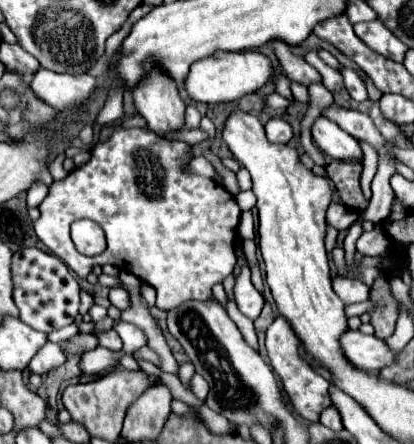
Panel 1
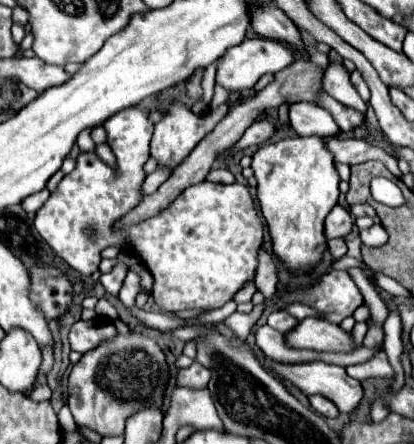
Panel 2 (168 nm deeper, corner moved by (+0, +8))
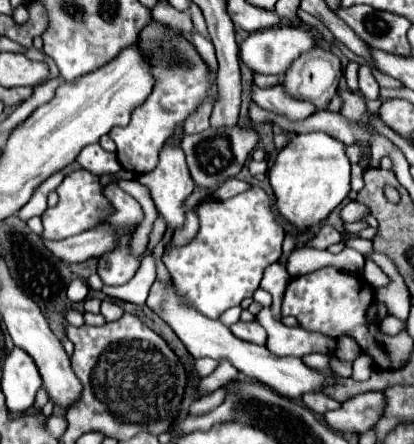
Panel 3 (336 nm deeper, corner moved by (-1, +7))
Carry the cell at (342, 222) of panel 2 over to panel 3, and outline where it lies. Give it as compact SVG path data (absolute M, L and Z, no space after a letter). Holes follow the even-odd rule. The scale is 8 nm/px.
M322 225L320 231L306 243L306 247L312 247L312 249L326 249L330 247L332 243L340 243L342 241L342 235L330 227L330 225Z

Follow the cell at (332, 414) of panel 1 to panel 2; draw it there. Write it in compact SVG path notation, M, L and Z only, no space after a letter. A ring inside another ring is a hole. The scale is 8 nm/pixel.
M311 396L309 402L311 402L311 408L313 408L317 414L325 416L325 418L337 418L337 416L339 416L337 406L335 406L331 400L323 398L323 396Z

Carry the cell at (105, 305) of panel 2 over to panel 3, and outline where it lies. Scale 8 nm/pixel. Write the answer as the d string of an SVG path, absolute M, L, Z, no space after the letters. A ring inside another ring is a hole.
M102 301L102 315L106 321L118 321L124 315L124 309L112 301Z

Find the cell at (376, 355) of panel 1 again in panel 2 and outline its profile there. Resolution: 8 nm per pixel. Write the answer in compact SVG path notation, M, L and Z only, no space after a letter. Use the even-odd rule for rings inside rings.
M305 318L293 332L285 336L293 348L307 348L317 352L351 352L355 348L351 332L345 332L339 324L321 318Z

